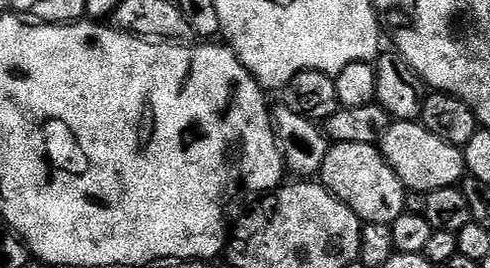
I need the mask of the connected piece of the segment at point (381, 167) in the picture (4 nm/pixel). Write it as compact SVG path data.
M340 144L331 145L328 156L324 156L324 164L320 171L320 181L323 186L336 196L362 223L388 224L389 226L401 215L407 213L405 208L405 196L407 188L392 172L386 157L382 155L381 149L372 144Z

